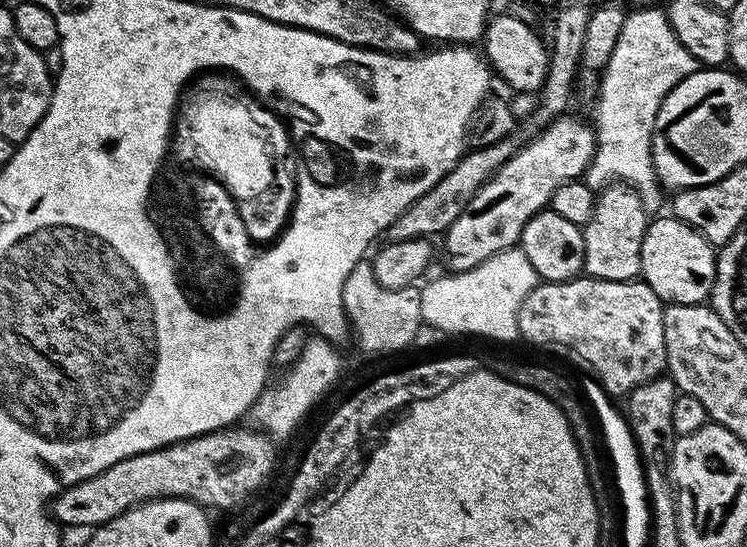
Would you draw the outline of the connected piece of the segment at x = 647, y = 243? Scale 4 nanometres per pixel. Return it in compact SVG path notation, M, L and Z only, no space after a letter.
M664 214L653 219L642 238L642 254L640 255L640 276L644 283L658 294L658 298L668 304L703 304L711 297L714 278L716 277L717 249L708 243L698 230L684 224L671 214Z

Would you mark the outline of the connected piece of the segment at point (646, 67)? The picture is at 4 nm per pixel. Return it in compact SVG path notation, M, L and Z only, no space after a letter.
M660 7L629 13L618 43L603 69L594 123L598 141L594 171L604 182L618 179L635 188L649 214L659 213L659 208L666 204L665 189L653 170L651 142L656 109L666 94L670 94L670 90L690 73L696 72L699 66L694 56L678 42L667 13Z

